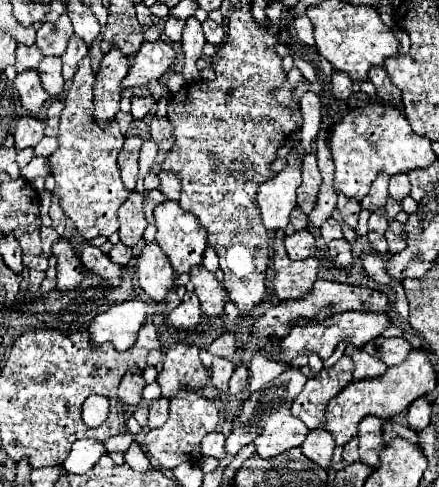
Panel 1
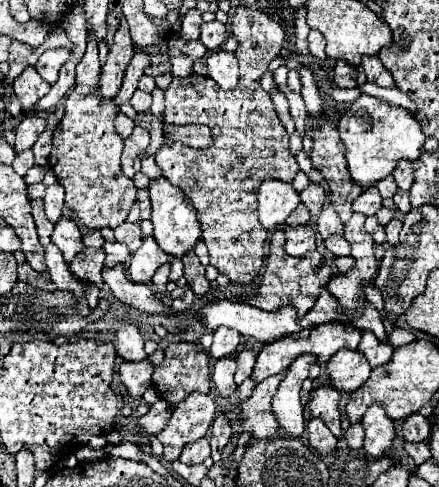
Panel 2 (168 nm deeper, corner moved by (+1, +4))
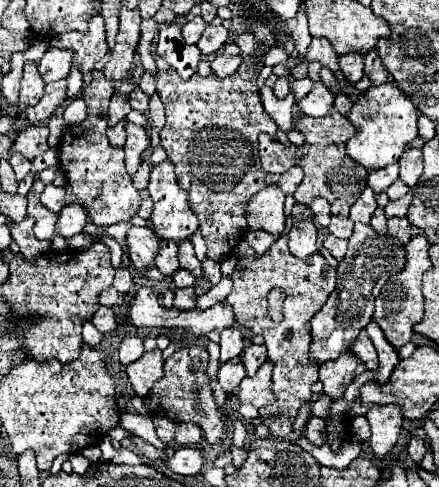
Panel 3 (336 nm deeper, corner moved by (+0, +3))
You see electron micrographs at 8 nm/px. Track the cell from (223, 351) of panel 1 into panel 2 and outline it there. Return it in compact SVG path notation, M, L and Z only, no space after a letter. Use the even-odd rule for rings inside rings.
M219 327L215 333L213 333L215 341L213 341L213 347L209 349L209 355L215 357L215 359L221 359L221 357L227 357L227 355L233 355L237 353L237 345L239 345L239 339L241 335L231 331L231 329L223 329Z

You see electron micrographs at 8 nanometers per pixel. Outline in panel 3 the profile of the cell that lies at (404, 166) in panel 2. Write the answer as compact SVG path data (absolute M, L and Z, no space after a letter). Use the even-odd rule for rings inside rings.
M410 148L400 160L398 160L398 166L400 166L400 180L406 184L406 186L414 186L422 174L422 154L420 150L414 150Z

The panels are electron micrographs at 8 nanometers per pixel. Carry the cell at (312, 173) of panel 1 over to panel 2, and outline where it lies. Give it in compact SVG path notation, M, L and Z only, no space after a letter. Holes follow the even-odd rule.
M309 183L309 187L301 193L301 201L307 205L311 217L319 217L321 207L325 203L325 189L317 183Z

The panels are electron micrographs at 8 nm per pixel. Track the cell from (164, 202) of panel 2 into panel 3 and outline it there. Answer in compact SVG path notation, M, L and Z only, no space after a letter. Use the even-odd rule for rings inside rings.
M164 160L162 164L152 168L150 174L150 184L148 184L148 192L150 198L154 200L154 210L152 210L152 224L154 224L154 232L160 240L168 240L168 242L176 242L182 244L184 240L188 240L200 226L196 214L190 210L188 204L188 194L178 186L176 176L174 176L174 166L172 162Z

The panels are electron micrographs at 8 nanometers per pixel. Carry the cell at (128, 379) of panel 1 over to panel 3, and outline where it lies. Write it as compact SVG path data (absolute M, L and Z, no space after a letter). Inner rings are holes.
M156 348L152 352L144 352L142 358L138 358L136 362L126 366L130 384L140 398L144 398L148 394L148 390L154 386L154 382L158 378L162 378L162 364L164 364L162 352Z

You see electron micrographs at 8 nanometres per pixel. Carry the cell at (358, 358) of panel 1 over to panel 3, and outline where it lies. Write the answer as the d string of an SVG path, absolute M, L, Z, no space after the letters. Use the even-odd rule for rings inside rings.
M352 352L342 354L336 360L324 362L324 366L320 366L320 380L324 384L324 394L332 398L340 398L348 388L348 384L364 372L366 372L364 362L356 358L356 354Z

